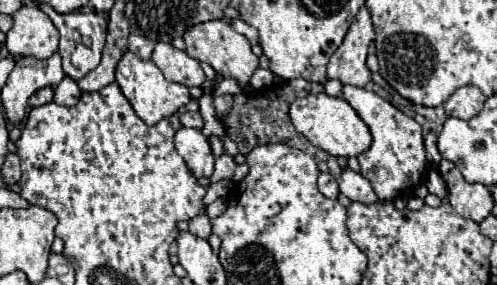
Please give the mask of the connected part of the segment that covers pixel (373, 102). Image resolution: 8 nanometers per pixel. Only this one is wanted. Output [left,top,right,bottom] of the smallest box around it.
[343,85,427,201]

